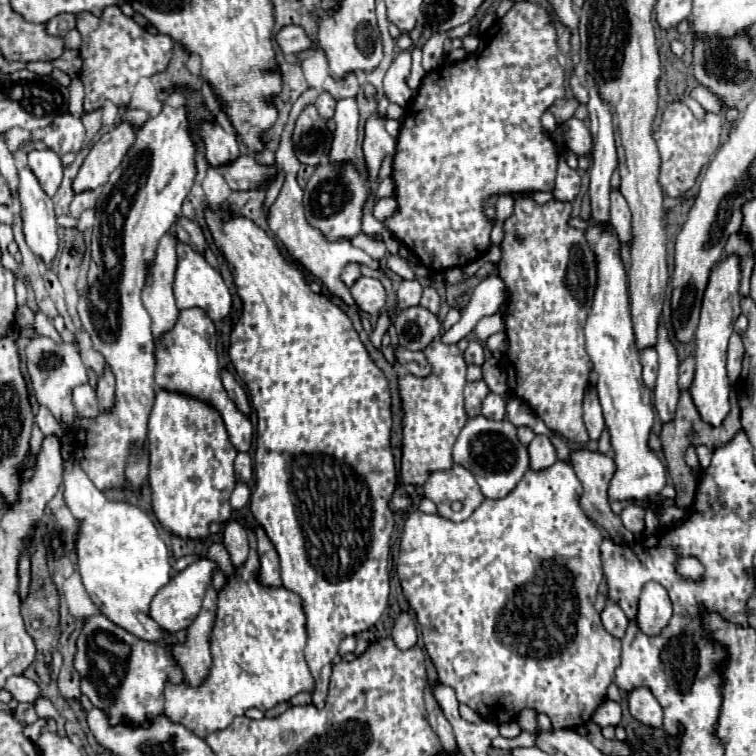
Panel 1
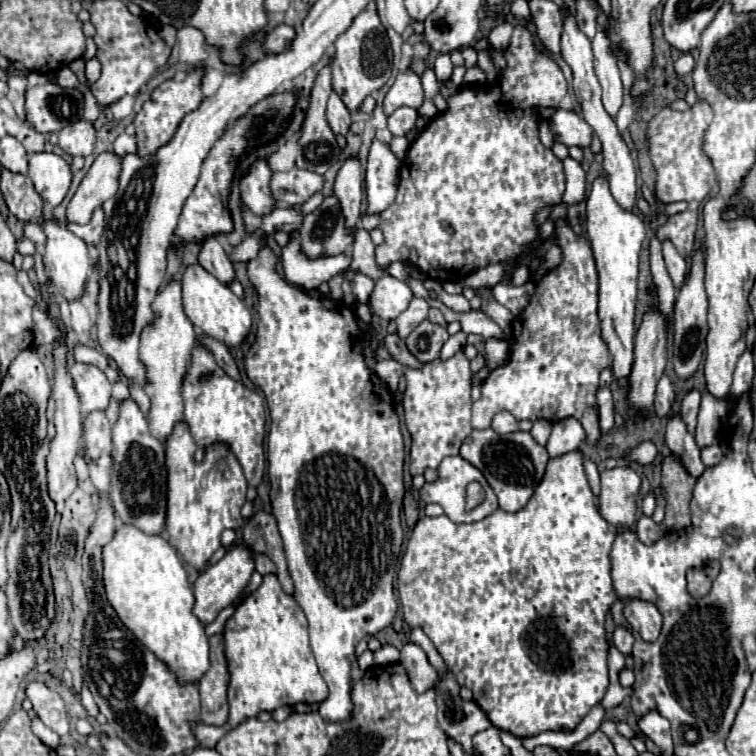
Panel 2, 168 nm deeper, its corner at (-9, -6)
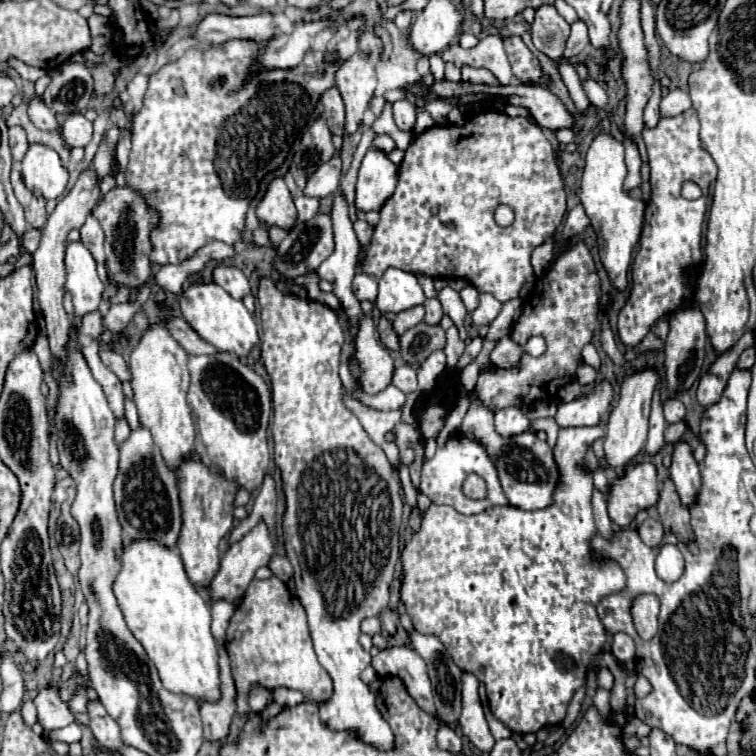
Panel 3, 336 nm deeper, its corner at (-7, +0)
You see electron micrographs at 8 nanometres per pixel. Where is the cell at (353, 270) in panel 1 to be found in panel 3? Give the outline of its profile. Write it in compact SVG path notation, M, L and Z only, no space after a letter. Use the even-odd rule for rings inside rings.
M356 273L354 277L354 293L358 297L358 301L374 301L376 299L376 293L378 293L378 283L372 275L366 275L366 273Z

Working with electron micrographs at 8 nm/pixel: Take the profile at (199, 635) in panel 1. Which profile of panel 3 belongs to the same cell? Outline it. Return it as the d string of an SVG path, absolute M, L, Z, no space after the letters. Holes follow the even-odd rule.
M224 647L218 649L218 665L220 665L220 701L202 701L200 703L200 715L204 723L204 737L208 741L222 741L228 735L230 721L236 713L234 705L234 679L230 673L230 661Z

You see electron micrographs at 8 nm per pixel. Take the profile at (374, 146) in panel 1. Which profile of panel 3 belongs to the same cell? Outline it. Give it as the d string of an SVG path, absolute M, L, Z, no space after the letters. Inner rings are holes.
M368 149L360 173L358 173L358 183L356 183L356 207L360 211L380 211L384 201L394 193L396 187L396 177L398 177L398 167L388 159L388 155L380 149Z

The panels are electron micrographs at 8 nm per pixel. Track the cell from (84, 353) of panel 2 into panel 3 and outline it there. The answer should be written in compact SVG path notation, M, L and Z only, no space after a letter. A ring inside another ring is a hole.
M100 349L100 359L102 363L112 369L120 381L128 381L130 379L130 373L128 373L128 367L126 367L126 361L122 359L120 353L112 351L112 349Z

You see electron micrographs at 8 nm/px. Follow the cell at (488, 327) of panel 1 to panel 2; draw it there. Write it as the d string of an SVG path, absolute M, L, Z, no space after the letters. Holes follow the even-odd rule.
M488 339L486 341L486 363L490 369L502 365L508 359L510 353L510 343L508 341L498 341L498 339Z

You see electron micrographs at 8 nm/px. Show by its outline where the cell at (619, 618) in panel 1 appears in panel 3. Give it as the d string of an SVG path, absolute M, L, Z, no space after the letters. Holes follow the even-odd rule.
M614 633L612 655L624 663L632 663L634 661L634 639L626 633Z

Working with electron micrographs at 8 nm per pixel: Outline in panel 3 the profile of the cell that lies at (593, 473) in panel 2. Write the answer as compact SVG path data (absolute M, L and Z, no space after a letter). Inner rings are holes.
M594 489L594 495L592 495L592 507L594 507L594 519L596 519L596 527L598 527L598 533L604 535L606 539L612 535L612 521L606 513L606 501L604 501L604 493Z

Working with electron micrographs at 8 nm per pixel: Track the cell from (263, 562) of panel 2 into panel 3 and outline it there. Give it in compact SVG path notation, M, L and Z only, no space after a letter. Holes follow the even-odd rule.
M274 555L272 561L268 563L268 567L270 567L270 571L272 571L278 579L282 579L282 581L288 581L288 577L292 575L292 565L290 565L290 561L288 561L286 557Z

